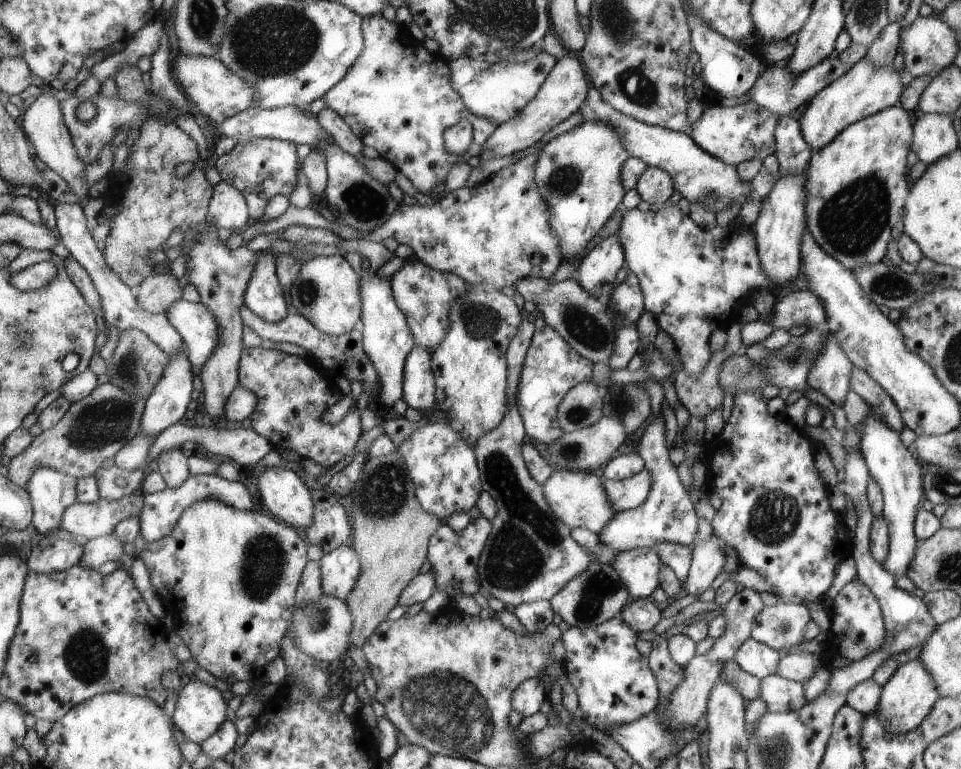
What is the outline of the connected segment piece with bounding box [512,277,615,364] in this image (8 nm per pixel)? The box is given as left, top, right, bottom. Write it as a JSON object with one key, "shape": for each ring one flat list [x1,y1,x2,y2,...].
{"shape":[[526,277,517,280,512,288,523,297,523,301,531,302,536,313,545,320,546,326,555,329,581,356,594,364,605,363,612,355,612,348,615,347,615,321,609,317,606,309,608,298,590,296,574,277,563,282]]}

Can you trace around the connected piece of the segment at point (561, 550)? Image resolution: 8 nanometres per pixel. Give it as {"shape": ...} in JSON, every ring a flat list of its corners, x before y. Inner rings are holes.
{"shape":[[532,314,520,321,516,335,508,344,508,410,501,423,480,437,472,446,479,465,481,488,492,496,497,514,490,520,492,527,487,544,480,552,477,576,489,596,504,605,516,607,531,601,548,601,589,563,605,563,618,553,598,543,590,553,572,539,571,529,554,516,545,500,541,485,530,475,522,458,522,444,528,440,524,423,515,402,522,362,534,334]]}

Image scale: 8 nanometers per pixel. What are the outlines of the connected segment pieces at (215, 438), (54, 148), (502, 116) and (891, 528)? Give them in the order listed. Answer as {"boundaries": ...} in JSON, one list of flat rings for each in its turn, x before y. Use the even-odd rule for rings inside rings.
{"boundaries":[[[175,423,170,426,164,433,161,433,150,446,151,454,160,455,163,451,175,447,181,447,184,442,196,441,200,443,207,451,217,454,217,456,225,456,229,462,232,462,239,469,247,469,251,465,259,462,265,454,269,454,269,450,273,450,272,442,260,435,254,428,232,428,230,425,211,425,209,427,187,427,183,424]],[[45,91,37,100,26,108,20,123,32,144,32,151,47,165,47,168,56,170,69,184,71,188,84,199,91,198,89,186,85,180,86,162,79,158,74,145,71,131,63,120,62,102,59,102,53,94]],[[539,51,526,61,501,61,489,64,480,58,461,56,447,62,450,84,460,94,465,108,475,116,493,121,496,125,513,119,543,86,544,80,556,64,555,57]],[[869,414,859,424,861,424,862,436,859,439,858,448,868,468,868,474,876,480,881,488,883,500,881,515,888,524,888,554,880,565,897,579,906,574,909,564,916,554,918,540,915,540,915,536,913,536,913,516,915,516,915,510,918,510,915,506,923,494,921,470,919,470,917,462,913,460,911,450,905,448,899,441,898,433,887,427,883,421]]]}

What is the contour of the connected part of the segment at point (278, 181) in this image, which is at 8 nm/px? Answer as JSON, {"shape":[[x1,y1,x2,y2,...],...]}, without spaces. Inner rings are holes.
{"shape":[[258,138,258,139,253,139,253,140,248,140,248,141,238,141,237,146,231,150,231,152,228,152,227,154,221,155,218,157,215,168,216,170,220,173,221,180,228,182,229,184,232,184,236,189,239,189,245,196,250,208,250,222,251,224,256,222,256,221,263,221,263,218,266,214,266,208,268,207,268,200,272,198,272,196,275,196,276,194,283,193,286,195,290,195,293,190,295,190,295,186,297,186,297,182,299,182,299,174,297,174,297,170,299,170,299,162,301,164,301,160,299,159,299,154,297,154,297,143,291,142,291,141,286,141,286,140,281,140,278,138]]}

